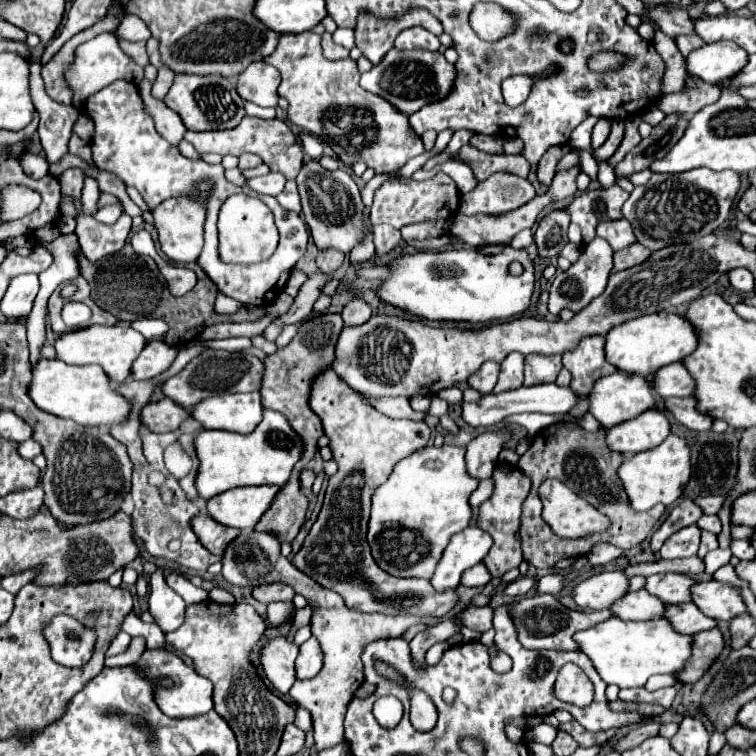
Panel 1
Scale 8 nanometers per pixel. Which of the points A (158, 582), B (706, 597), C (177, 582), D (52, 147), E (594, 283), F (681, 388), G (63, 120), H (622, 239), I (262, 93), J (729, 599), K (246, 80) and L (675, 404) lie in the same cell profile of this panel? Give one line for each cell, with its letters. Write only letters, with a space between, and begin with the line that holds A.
A
B J
C
D G
E
F
H
I K
L

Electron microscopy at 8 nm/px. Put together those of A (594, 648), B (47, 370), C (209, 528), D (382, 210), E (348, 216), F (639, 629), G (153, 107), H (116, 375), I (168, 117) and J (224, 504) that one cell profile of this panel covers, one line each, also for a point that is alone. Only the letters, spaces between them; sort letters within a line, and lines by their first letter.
A F
B
C
D
E
G I
H
J

